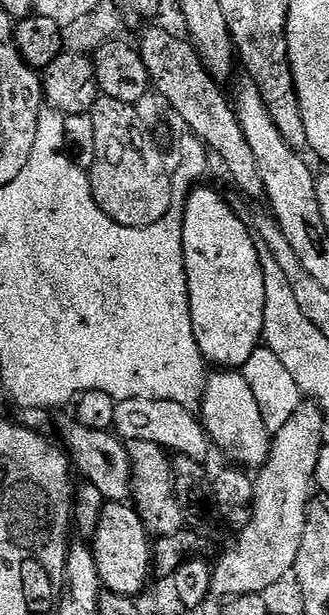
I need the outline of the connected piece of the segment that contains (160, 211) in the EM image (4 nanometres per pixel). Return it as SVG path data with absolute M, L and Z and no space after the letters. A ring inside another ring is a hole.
M104 94L98 98L96 103L94 103L91 114L95 121L95 149L97 150L97 156L95 157L91 170L88 172L88 177L89 184L93 186L93 196L95 197L95 201L119 225L127 225L128 227L150 227L151 225L155 225L155 221L162 219L171 209L175 184L173 184L172 177L169 176L169 167L165 164L165 159L161 156L161 151L157 148L156 141L149 136L149 132L151 132L150 128L140 119L139 113L136 112L134 104L124 103L121 100L112 99Z

